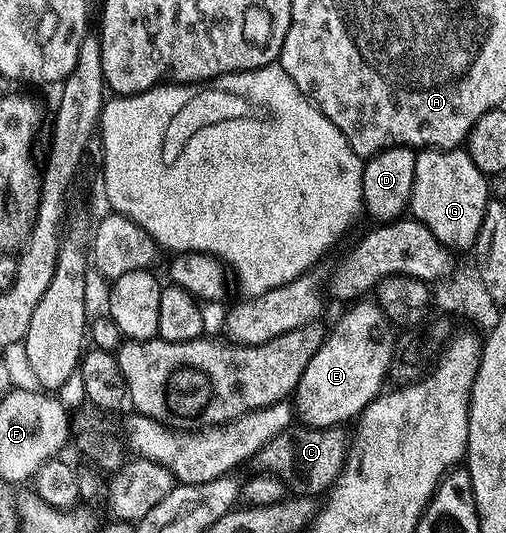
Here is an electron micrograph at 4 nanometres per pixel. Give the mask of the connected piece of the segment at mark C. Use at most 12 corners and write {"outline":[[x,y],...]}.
{"outline":[[341,426],[281,431],[252,460],[294,497],[322,497],[346,460]]}

